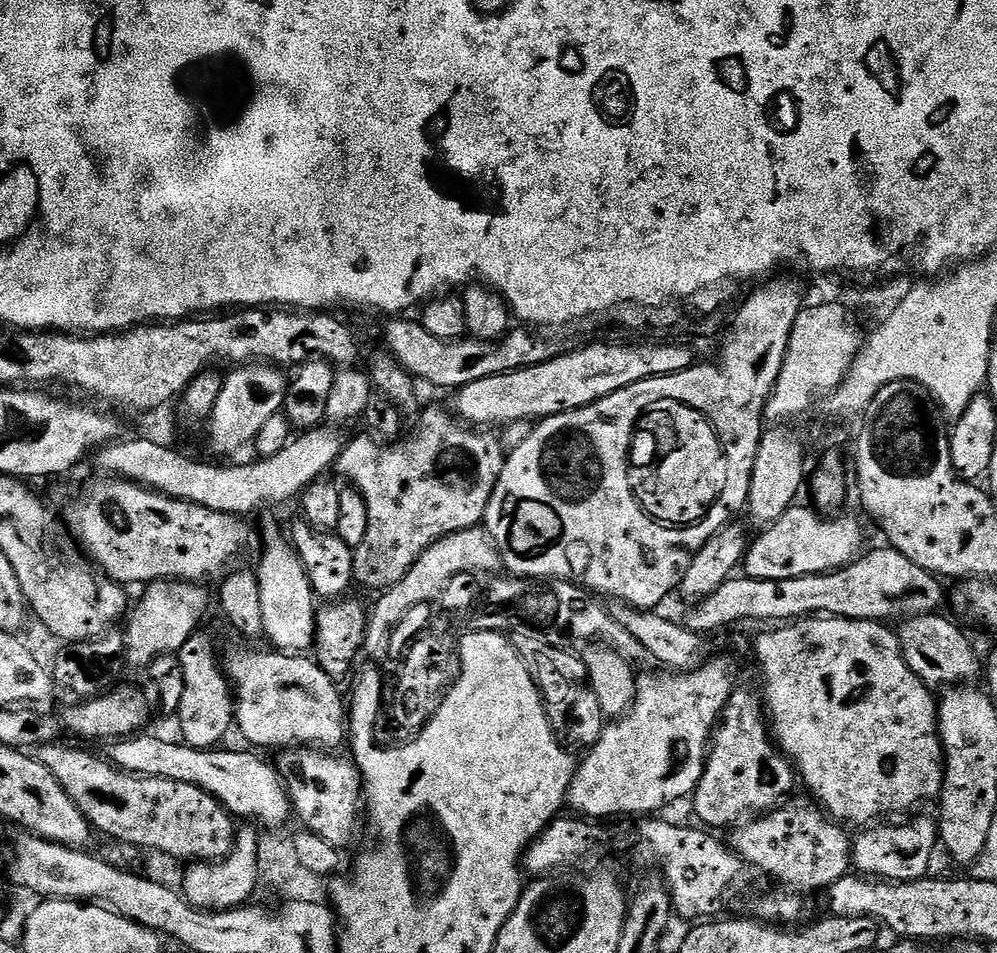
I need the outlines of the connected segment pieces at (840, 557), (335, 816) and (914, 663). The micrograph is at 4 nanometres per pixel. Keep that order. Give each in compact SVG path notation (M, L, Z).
M793 506L773 524L767 525L760 537L749 543L742 568L754 580L785 580L806 574L836 572L861 555L864 528L852 516L836 514L825 518L811 507Z
M293 746L279 753L278 771L288 789L295 815L300 815L300 824L330 846L345 850L359 838L360 824L362 828L362 781L355 763L347 755L336 755L340 754L329 754L316 746Z
M921 614L905 619L899 625L898 635L900 648L912 672L933 690L963 681L960 680L963 676L972 676L979 668L981 671L981 657L980 660L976 657L967 634L954 621L947 620L944 614Z

